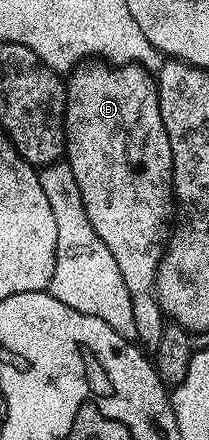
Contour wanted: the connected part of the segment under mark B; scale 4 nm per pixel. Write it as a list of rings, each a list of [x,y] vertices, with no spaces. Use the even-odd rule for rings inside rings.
[[[84,63],[73,69],[67,78],[66,92],[66,160],[70,171],[74,171],[74,179],[78,179],[78,191],[82,191],[86,219],[90,219],[94,235],[98,235],[98,239],[106,243],[110,255],[114,255],[114,263],[118,263],[118,271],[122,271],[126,291],[130,291],[132,296],[135,340],[145,350],[154,351],[162,339],[166,318],[153,293],[160,260],[164,258],[170,230],[173,228],[172,205],[174,206],[170,139],[166,139],[166,127],[162,127],[162,111],[158,107],[155,76],[143,65],[109,67],[104,63]]]

